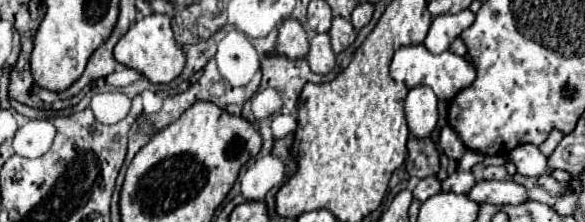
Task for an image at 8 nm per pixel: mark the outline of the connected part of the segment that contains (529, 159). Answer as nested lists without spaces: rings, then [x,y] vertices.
[[[524,143],[522,147],[516,147],[514,151],[510,151],[510,161],[516,165],[520,175],[530,175],[530,177],[538,177],[548,173],[546,167],[546,157],[540,153],[540,149],[536,145]]]

